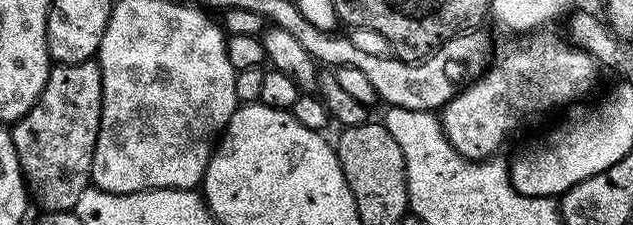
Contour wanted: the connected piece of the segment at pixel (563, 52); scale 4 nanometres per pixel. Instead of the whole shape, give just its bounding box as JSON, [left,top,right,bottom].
[439,34,599,160]

